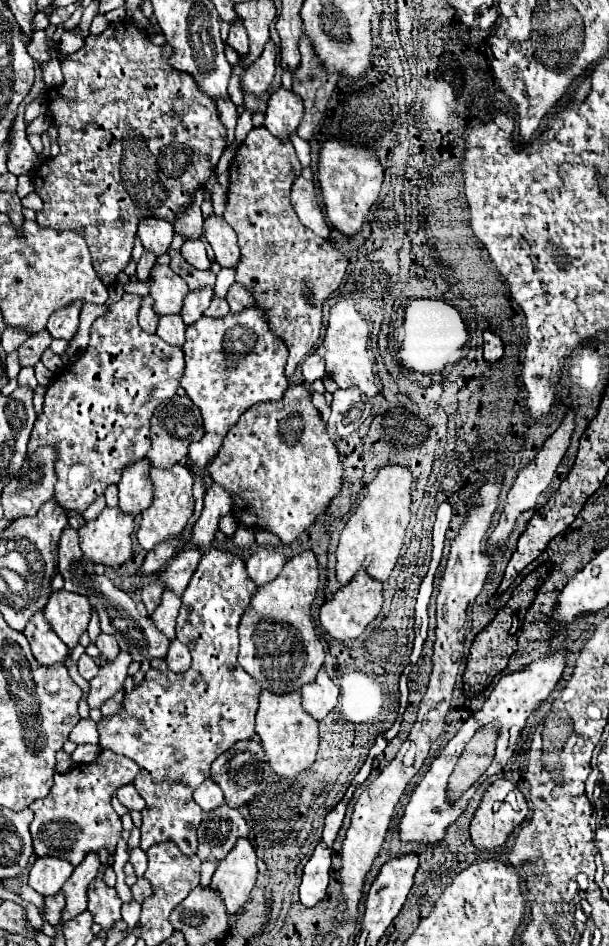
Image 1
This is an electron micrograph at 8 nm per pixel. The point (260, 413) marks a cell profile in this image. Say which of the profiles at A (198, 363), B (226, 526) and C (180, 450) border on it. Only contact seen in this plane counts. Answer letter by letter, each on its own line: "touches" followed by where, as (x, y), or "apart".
A: touches (236, 423)
B: touches (235, 518)
C: apart

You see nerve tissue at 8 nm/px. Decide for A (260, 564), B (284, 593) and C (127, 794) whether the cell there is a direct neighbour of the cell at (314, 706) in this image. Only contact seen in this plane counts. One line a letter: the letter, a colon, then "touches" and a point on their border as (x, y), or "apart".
A: apart
B: touches (312, 680)
C: apart

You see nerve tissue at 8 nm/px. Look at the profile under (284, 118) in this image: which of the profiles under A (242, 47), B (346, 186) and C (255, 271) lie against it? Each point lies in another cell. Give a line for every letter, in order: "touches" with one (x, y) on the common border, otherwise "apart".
A: apart
B: apart
C: touches (274, 135)

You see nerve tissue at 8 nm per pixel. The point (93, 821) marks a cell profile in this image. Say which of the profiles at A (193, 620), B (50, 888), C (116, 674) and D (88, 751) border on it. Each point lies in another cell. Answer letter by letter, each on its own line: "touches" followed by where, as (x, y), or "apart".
A: touches (126, 757)
B: touches (58, 857)
C: apart
D: touches (91, 761)

